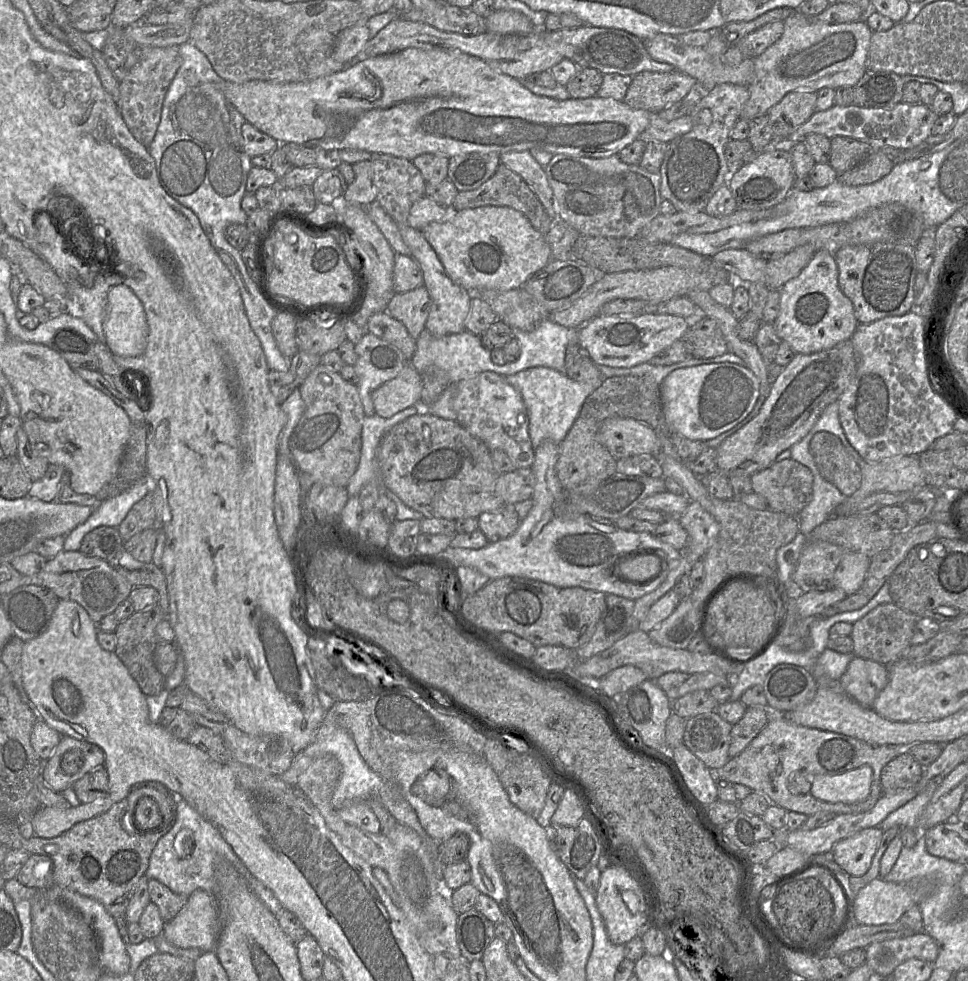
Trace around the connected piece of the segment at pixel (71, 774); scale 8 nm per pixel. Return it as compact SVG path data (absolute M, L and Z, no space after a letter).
M62 736L52 755L43 763L41 779L53 791L62 793L100 767L105 767L105 754L99 746Z

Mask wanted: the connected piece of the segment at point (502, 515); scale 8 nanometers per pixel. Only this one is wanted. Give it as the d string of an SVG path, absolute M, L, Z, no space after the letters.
M506 505L498 511L482 513L478 518L478 529L489 543L495 543L511 536L520 525L520 518L513 505Z

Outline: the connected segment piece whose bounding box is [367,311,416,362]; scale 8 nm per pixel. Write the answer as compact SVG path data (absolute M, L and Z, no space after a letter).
M387 311L373 314L368 320L367 331L397 347L408 362L413 357L416 339Z

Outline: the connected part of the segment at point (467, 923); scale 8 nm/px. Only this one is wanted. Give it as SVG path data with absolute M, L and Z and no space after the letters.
M474 907L459 914L456 935L460 953L468 962L482 958L495 938L495 924Z

